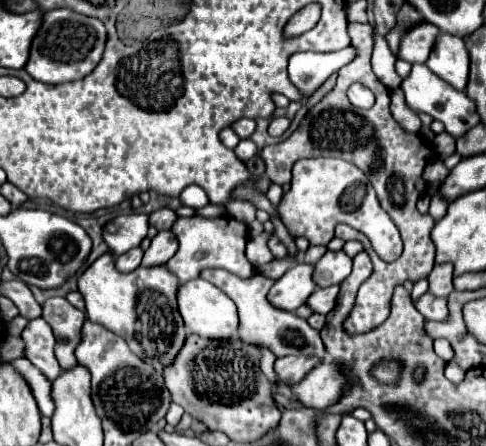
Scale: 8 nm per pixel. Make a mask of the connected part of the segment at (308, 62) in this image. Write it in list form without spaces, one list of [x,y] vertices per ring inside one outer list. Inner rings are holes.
[[[351,47],[331,53],[295,53],[289,59],[289,79],[303,99],[307,99],[331,73],[347,65],[353,55]]]

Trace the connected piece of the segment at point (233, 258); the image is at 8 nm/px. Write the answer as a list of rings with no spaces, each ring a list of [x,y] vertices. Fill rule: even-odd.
[[[189,217],[177,219],[171,227],[171,233],[179,241],[177,253],[167,261],[167,269],[179,279],[179,283],[187,283],[197,279],[203,269],[227,269],[241,279],[249,279],[255,275],[255,267],[249,263],[245,255],[245,245],[249,239],[249,227],[233,217],[219,217],[219,219],[203,219],[203,217]]]

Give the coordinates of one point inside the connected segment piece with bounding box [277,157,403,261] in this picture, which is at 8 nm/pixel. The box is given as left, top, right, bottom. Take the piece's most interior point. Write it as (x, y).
(324, 192)

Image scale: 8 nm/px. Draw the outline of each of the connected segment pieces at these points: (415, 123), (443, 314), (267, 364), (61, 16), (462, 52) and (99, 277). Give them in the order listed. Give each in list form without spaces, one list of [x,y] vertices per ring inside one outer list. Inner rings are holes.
[[[401,89],[391,91],[391,115],[397,119],[397,123],[403,127],[405,133],[417,133],[421,127],[419,117],[405,107],[405,99],[401,95]]]
[[[425,295],[415,303],[417,311],[427,319],[427,321],[445,321],[449,319],[447,311],[447,299],[437,299],[433,295]]]
[[[257,345],[257,349],[261,351],[261,371],[265,373],[265,377],[267,377],[269,381],[275,381],[275,371],[273,371],[275,355],[273,355],[273,351],[267,349],[267,347],[261,347],[261,345]]]
[[[71,9],[47,11],[43,15],[41,27],[31,43],[31,55],[25,65],[25,71],[33,79],[37,79],[41,83],[49,83],[49,85],[83,79],[101,61],[105,41],[107,41],[107,33],[99,19],[79,15]]]
[[[439,33],[425,65],[457,91],[465,89],[469,77],[469,53],[461,37]]]
[[[109,253],[101,255],[81,277],[79,291],[85,299],[87,319],[97,323],[115,335],[121,335],[129,349],[151,363],[157,373],[163,373],[165,367],[171,367],[181,347],[185,345],[187,331],[177,309],[177,289],[179,283],[161,267],[137,267],[131,273],[115,271],[115,261]]]

